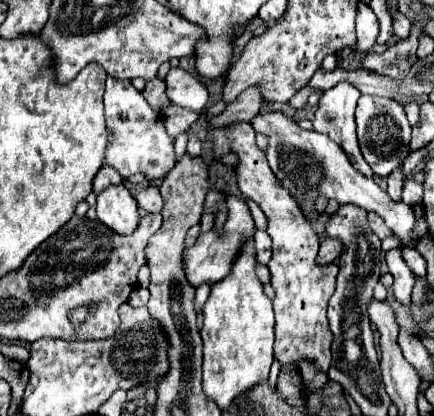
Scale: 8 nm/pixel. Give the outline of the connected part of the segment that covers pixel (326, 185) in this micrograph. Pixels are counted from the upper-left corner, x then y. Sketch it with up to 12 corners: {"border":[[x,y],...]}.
{"border":[[282,111],[258,113],[268,165],[298,203],[374,211],[402,241],[414,209],[394,203],[332,139]]}

